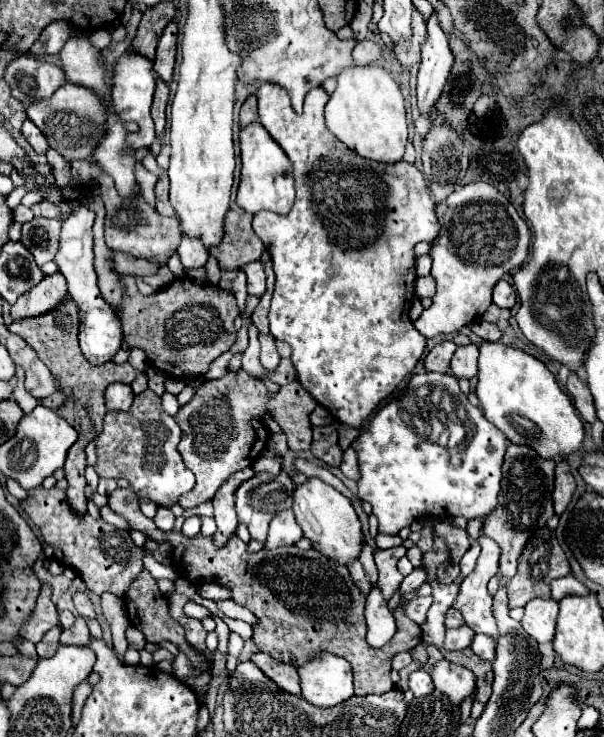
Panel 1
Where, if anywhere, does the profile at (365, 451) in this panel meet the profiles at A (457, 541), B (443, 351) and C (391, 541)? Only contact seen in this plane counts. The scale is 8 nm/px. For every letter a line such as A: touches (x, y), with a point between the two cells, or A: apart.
A: touches (443, 518)
B: touches (438, 371)
C: touches (388, 533)

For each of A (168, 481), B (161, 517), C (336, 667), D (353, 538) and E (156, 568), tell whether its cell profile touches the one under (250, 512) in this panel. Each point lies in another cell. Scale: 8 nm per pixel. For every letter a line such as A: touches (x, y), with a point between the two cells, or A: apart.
A: apart
B: apart
C: apart
D: touches (292, 496)
E: apart

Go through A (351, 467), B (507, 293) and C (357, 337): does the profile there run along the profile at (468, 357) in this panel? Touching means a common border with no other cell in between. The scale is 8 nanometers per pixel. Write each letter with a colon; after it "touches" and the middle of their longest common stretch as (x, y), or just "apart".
A: apart
B: apart
C: apart

